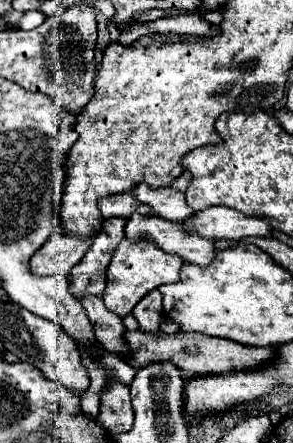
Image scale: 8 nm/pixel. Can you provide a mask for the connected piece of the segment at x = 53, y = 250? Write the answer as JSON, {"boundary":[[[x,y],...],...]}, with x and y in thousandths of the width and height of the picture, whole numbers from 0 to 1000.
{"boundary":[[[184,524],[102,582],[102,614],[123,623],[232,623],[239,605],[280,587],[307,555],[314,542],[266,542],[212,524]]]}

